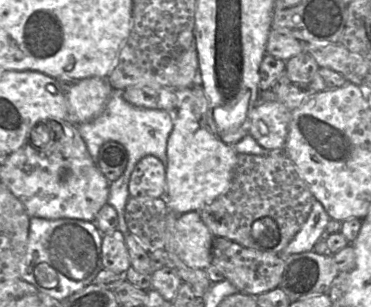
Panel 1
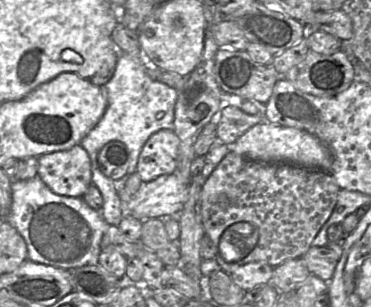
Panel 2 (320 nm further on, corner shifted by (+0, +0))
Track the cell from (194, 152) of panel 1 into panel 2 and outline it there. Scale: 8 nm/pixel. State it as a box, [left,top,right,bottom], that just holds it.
[123,174,189,221]

